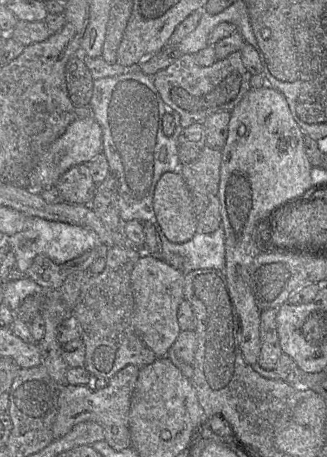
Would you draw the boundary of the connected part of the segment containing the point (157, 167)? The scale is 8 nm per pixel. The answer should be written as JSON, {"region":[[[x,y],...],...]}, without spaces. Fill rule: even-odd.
{"region":[[[139,68],[111,77],[93,77],[88,108],[102,132],[102,153],[110,173],[118,183],[118,203],[122,221],[140,220],[156,224],[153,192],[161,175],[174,169],[180,171],[177,140],[182,130],[180,115],[166,113],[164,101],[152,78]]]}

